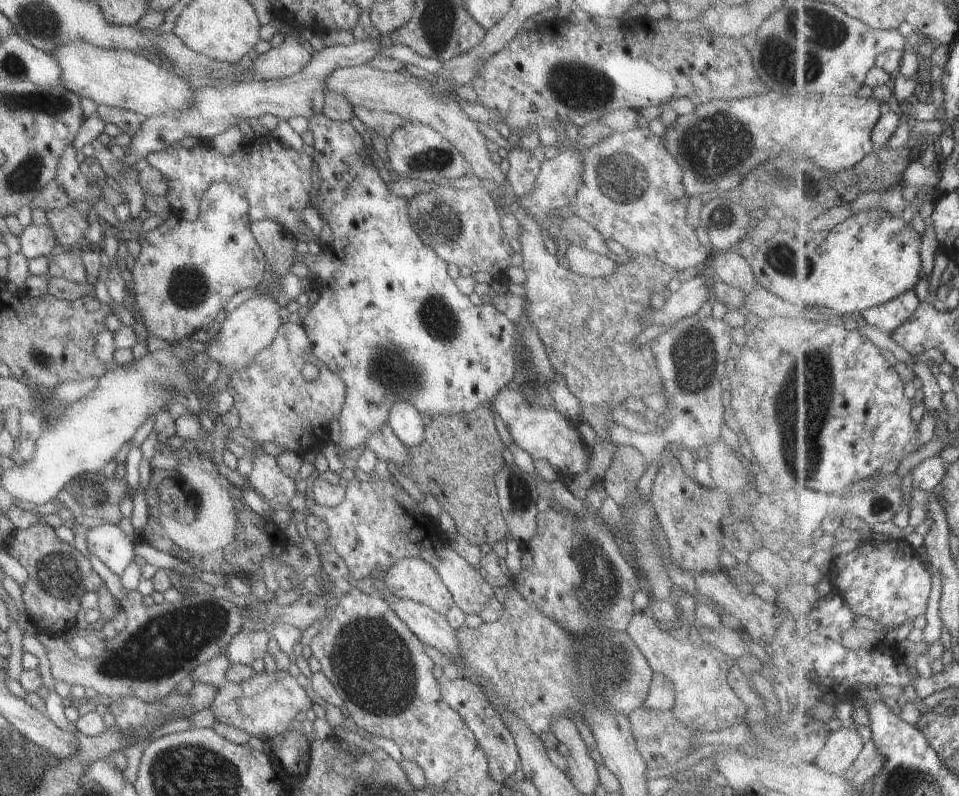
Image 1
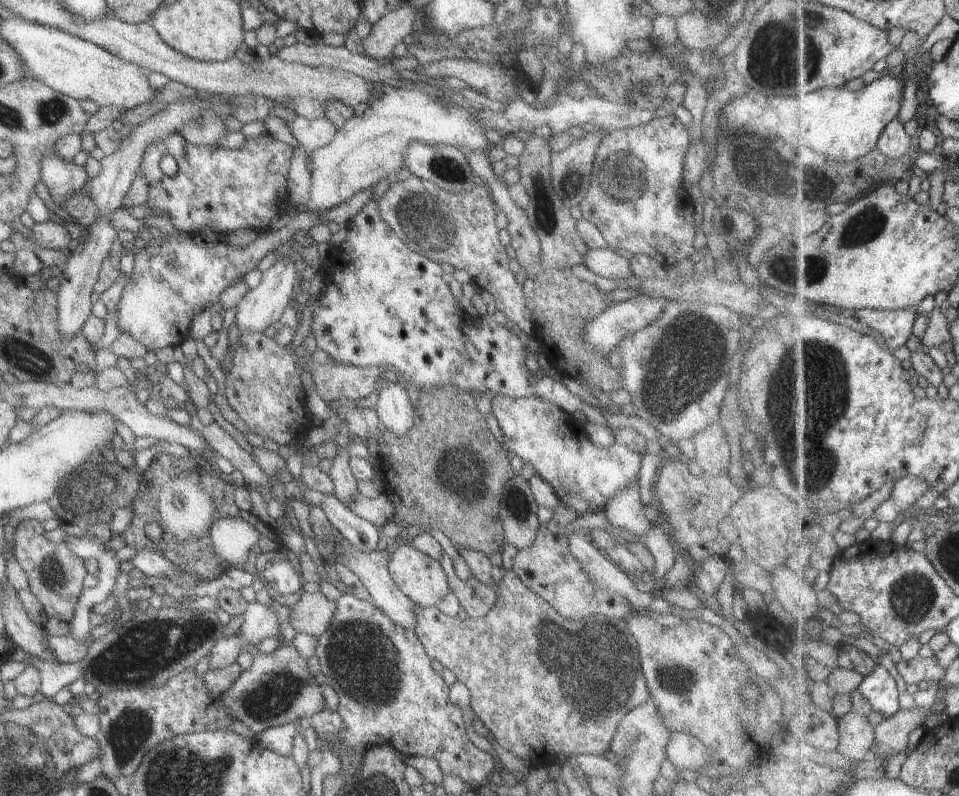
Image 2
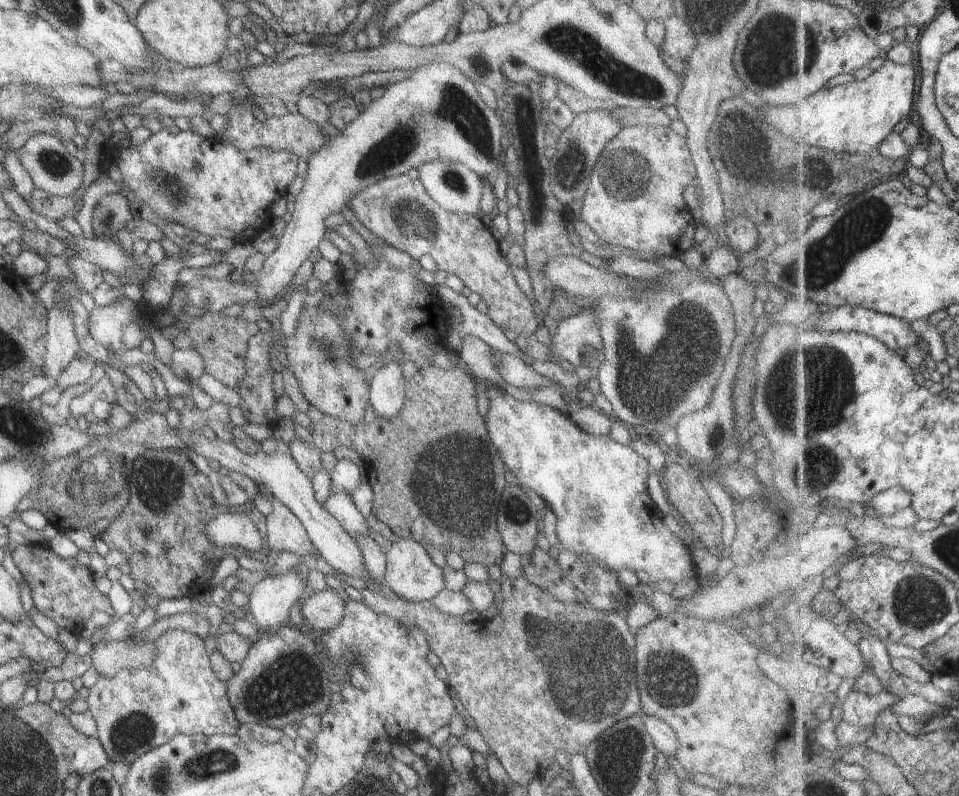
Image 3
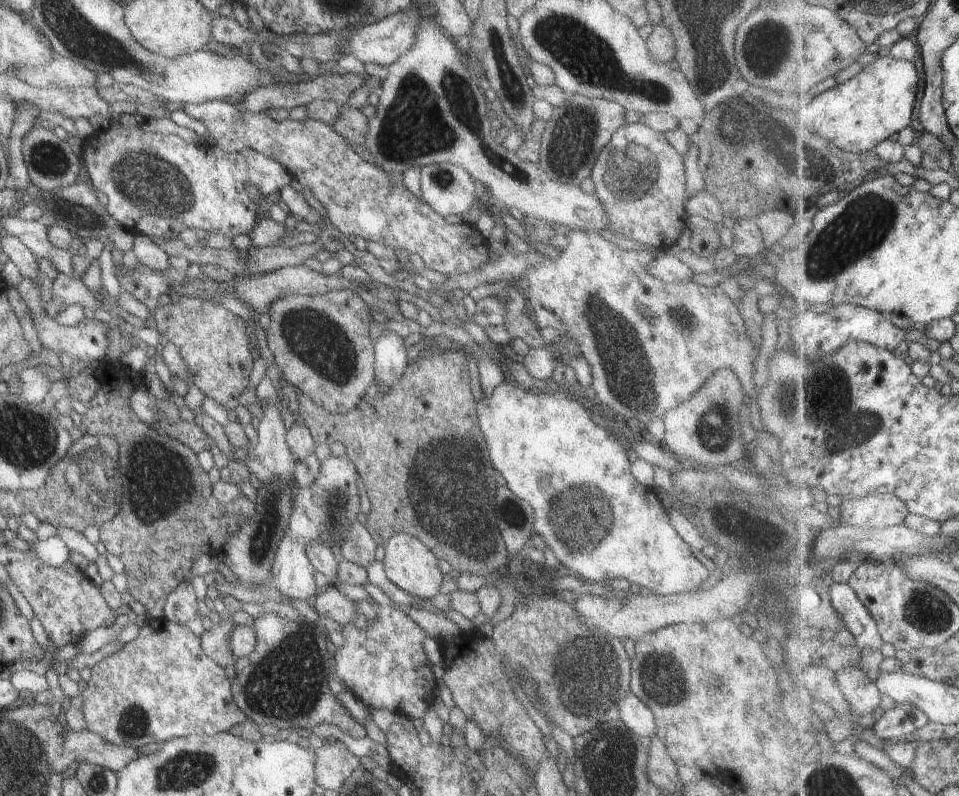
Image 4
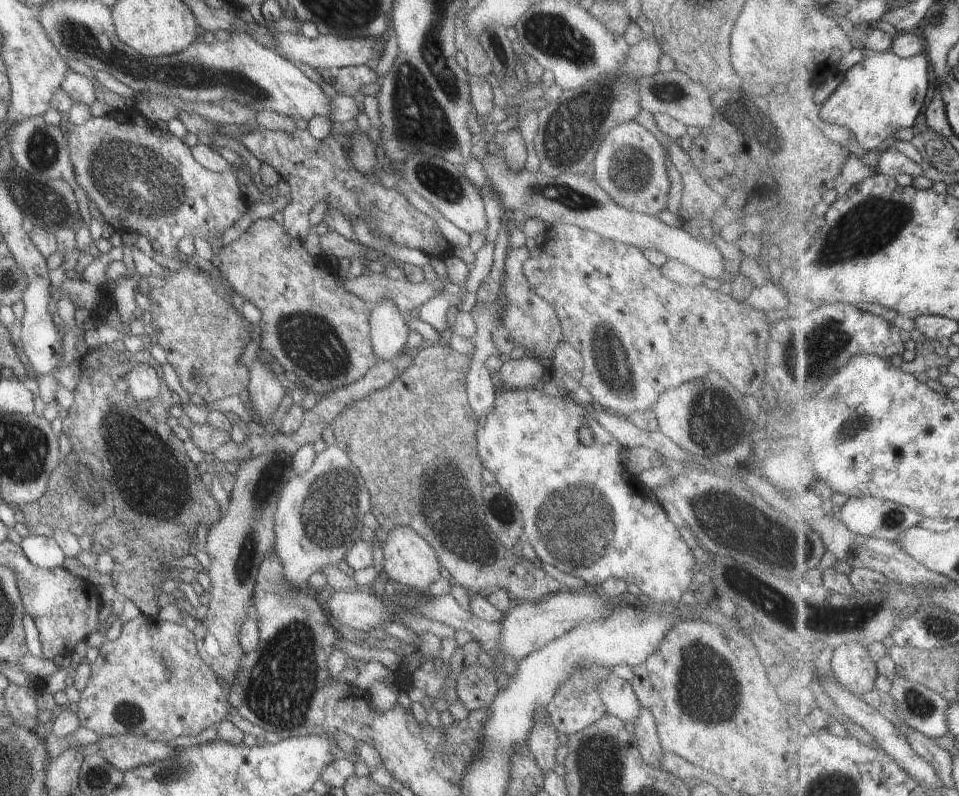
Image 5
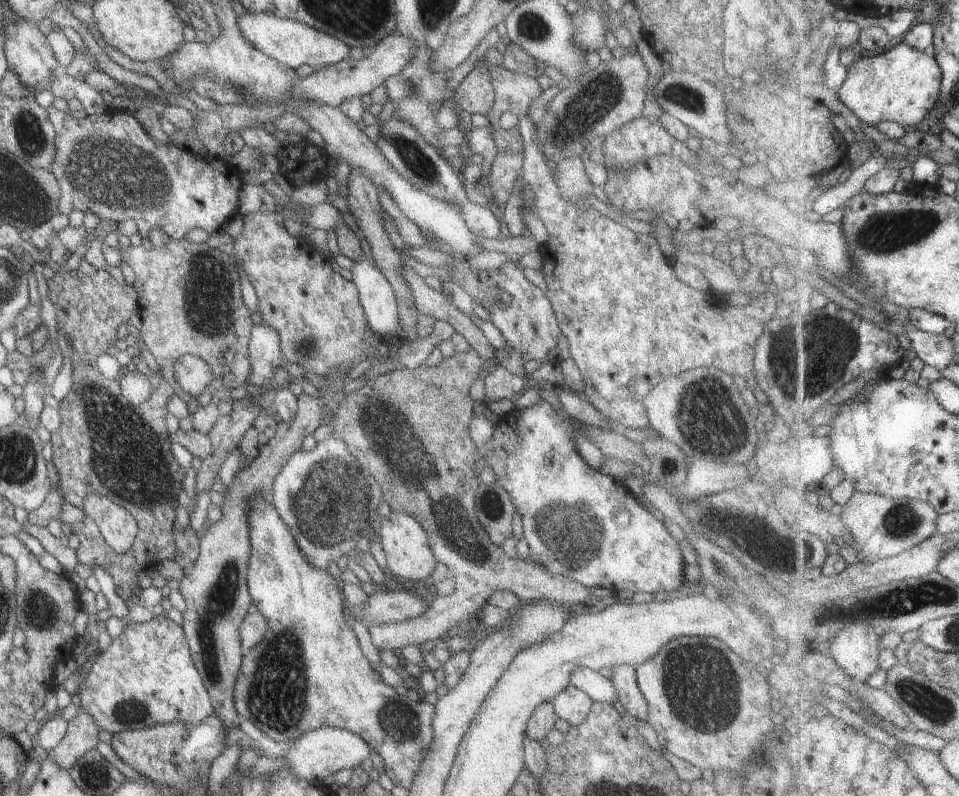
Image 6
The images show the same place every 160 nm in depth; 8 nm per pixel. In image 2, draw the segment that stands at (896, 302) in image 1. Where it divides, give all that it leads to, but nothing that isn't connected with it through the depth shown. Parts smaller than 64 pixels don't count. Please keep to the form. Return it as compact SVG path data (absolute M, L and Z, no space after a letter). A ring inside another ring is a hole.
M917 307L903 310L862 309L855 311L854 318L876 331L892 352L901 346L907 347L909 338L913 338Z

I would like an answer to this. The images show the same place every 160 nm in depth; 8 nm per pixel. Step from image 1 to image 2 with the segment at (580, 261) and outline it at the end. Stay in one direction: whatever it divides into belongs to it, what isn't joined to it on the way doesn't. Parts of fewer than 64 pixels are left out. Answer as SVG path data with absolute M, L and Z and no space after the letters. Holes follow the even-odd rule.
M603 248L588 250L583 256L583 266L589 272L605 279L623 279L631 274L630 260Z

